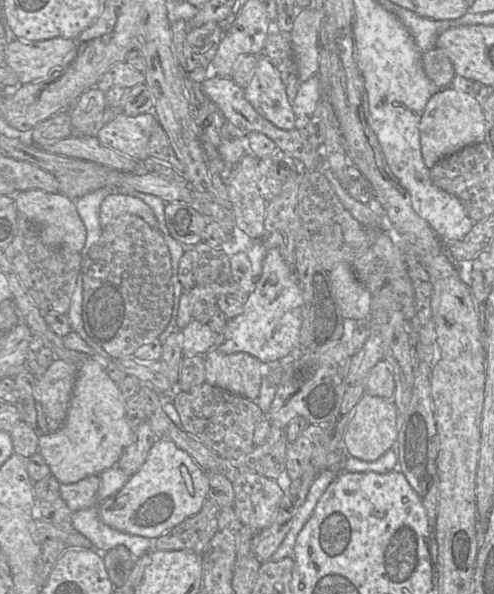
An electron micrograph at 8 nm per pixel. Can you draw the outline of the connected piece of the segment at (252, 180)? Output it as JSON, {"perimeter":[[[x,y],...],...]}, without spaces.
{"perimeter":[[[252,153],[245,154],[232,169],[228,195],[235,214],[237,232],[253,239],[262,239],[267,202],[258,188],[259,159]]]}

